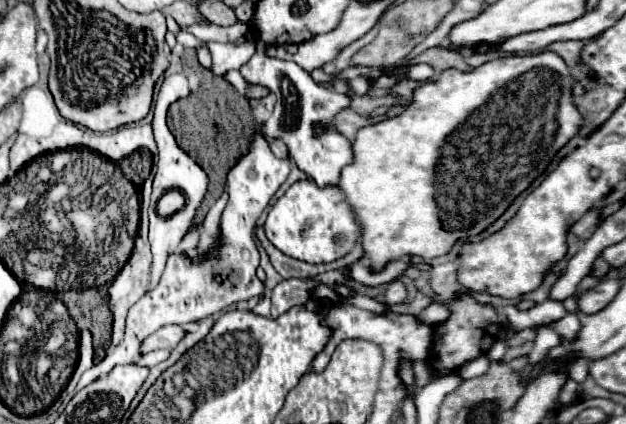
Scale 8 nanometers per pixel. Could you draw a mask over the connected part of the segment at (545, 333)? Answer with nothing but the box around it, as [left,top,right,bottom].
[527,325,563,369]

